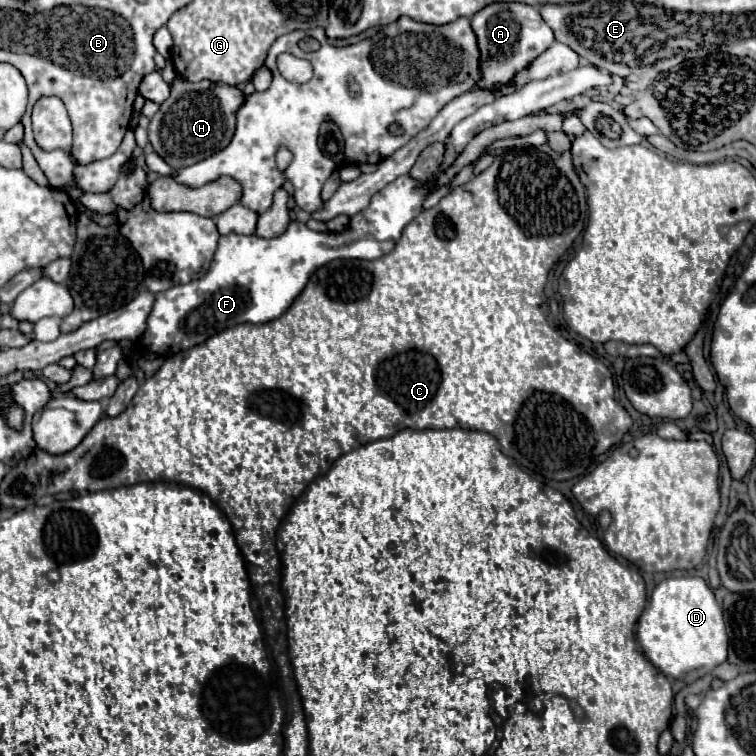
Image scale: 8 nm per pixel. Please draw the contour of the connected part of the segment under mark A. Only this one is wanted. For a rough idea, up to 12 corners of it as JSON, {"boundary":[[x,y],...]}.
{"boundary":[[489,4],[471,18],[477,88],[513,84],[553,42],[539,10]]}

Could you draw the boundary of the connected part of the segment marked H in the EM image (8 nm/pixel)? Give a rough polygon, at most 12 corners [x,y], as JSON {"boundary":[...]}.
{"boundary":[[173,78],[149,142],[175,170],[223,150],[245,102]]}

